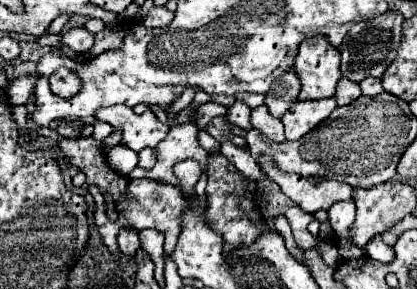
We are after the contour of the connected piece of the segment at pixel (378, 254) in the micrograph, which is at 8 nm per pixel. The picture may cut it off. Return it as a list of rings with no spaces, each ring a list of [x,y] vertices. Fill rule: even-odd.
[[[381,236],[371,238],[371,240],[367,242],[367,246],[365,246],[365,254],[367,254],[369,258],[373,258],[373,260],[379,260],[379,262],[391,262],[391,260],[395,258],[393,248],[387,246],[387,244],[383,242]]]

